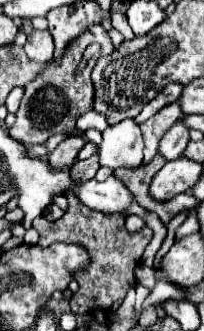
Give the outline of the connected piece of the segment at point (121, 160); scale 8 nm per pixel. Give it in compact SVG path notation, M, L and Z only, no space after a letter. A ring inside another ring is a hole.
M133 120L109 126L99 144L99 164L111 170L137 168L143 160L143 136Z

